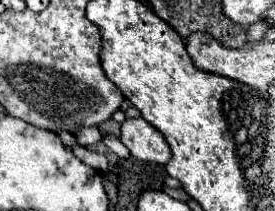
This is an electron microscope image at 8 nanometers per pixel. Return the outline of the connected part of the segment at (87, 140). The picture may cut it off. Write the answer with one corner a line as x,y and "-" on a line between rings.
92,126
92,128
80,128
78,132
74,132
74,140
76,140
78,146
90,148
92,144
96,144
100,140
100,130
96,126

